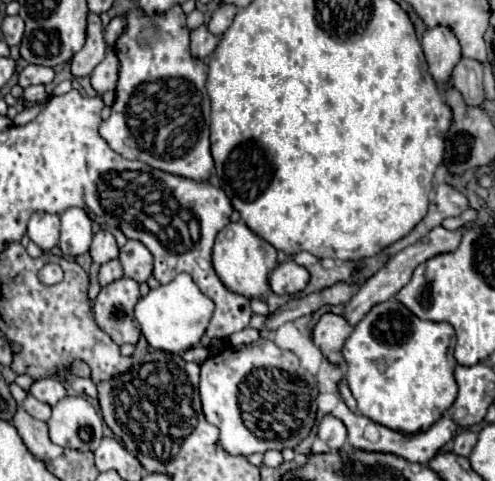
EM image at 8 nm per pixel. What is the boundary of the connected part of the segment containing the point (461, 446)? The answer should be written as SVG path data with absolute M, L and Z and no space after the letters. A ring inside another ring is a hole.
M462 429L456 437L454 437L454 453L456 455L460 455L460 457L468 457L470 455L470 451L472 451L472 447L476 445L476 441L478 441L478 435L474 433L474 431L470 431L470 429Z

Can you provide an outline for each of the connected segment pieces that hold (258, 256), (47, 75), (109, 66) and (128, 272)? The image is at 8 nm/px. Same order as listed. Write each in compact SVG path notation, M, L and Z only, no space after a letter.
M238 221L238 223L228 223L218 233L212 251L212 263L218 277L232 293L244 295L246 299L264 301L268 291L268 277L278 267L278 251L270 243L260 239L256 233L252 233L244 221Z
M28 65L18 79L20 87L30 87L30 85L48 85L54 79L54 69L42 67L42 65Z
M108 49L102 63L98 63L96 69L92 71L92 87L98 93L106 93L116 89L116 81L118 81L118 57L112 49Z
M126 241L126 245L120 249L120 263L124 277L138 283L148 281L152 275L152 253L140 241Z

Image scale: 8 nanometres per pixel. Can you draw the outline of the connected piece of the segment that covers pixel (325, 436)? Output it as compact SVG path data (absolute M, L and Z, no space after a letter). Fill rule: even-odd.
M326 415L320 425L318 425L318 437L330 447L330 449L340 449L346 443L346 427L344 423L334 417Z

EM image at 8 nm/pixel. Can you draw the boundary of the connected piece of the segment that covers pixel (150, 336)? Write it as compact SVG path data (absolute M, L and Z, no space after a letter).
M178 273L168 285L160 285L158 289L152 289L146 297L142 297L136 305L136 321L140 323L142 335L150 343L150 347L168 351L168 353L184 353L190 347L194 347L212 317L214 303L208 299L192 281L188 273Z

